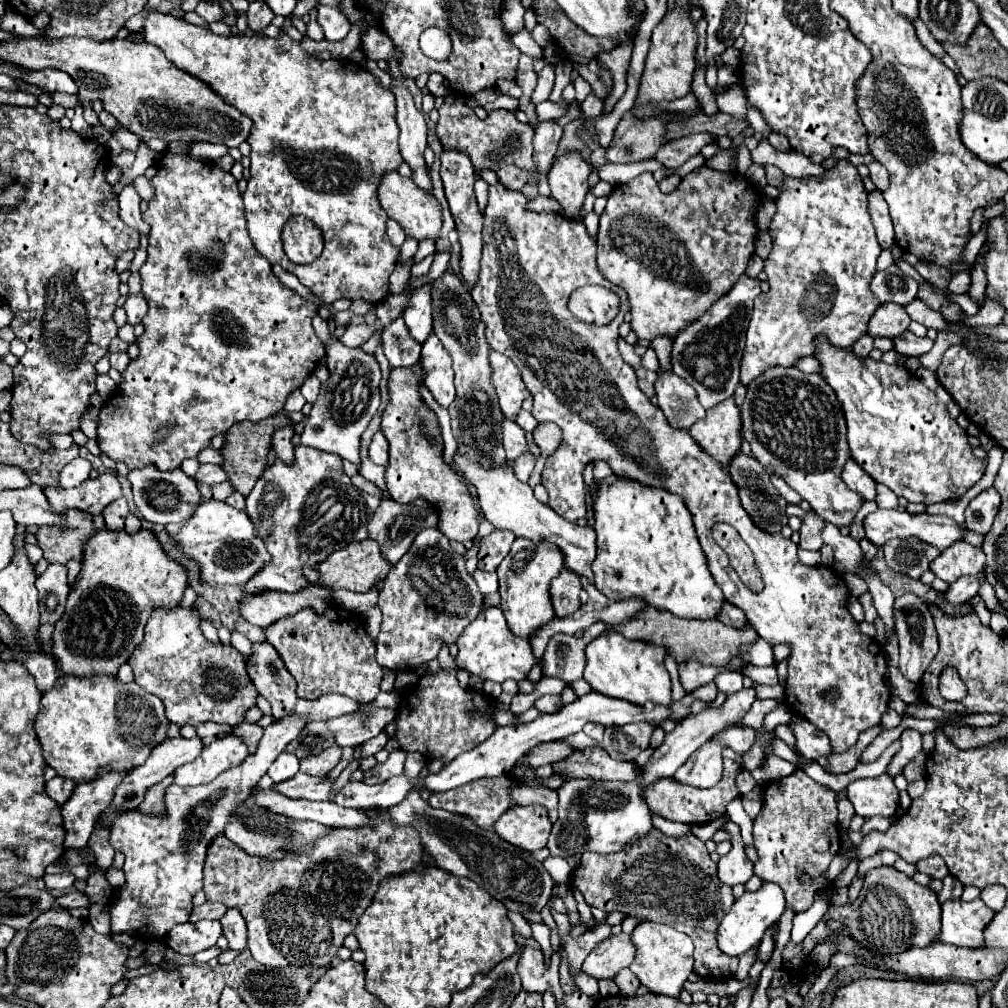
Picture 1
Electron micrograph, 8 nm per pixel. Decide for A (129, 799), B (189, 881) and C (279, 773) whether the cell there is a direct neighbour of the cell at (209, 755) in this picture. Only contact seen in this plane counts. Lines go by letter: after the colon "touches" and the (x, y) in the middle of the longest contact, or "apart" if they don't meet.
A: touches (189, 761)
B: touches (214, 778)
C: apart

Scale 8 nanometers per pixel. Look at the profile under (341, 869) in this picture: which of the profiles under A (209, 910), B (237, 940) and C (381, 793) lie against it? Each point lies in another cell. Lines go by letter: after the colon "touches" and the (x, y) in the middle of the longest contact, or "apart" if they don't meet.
A: touches (217, 902)
B: touches (244, 921)
C: touches (372, 807)

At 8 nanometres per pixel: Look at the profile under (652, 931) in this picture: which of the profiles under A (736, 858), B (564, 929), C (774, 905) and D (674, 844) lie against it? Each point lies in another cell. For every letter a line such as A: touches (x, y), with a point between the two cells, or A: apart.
A: apart
B: apart
C: apart
D: touches (678, 931)

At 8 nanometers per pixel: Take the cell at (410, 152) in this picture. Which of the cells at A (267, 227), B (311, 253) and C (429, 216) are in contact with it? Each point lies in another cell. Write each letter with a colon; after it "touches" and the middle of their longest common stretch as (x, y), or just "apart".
A: touches (398, 126)
B: apart
C: touches (420, 187)

